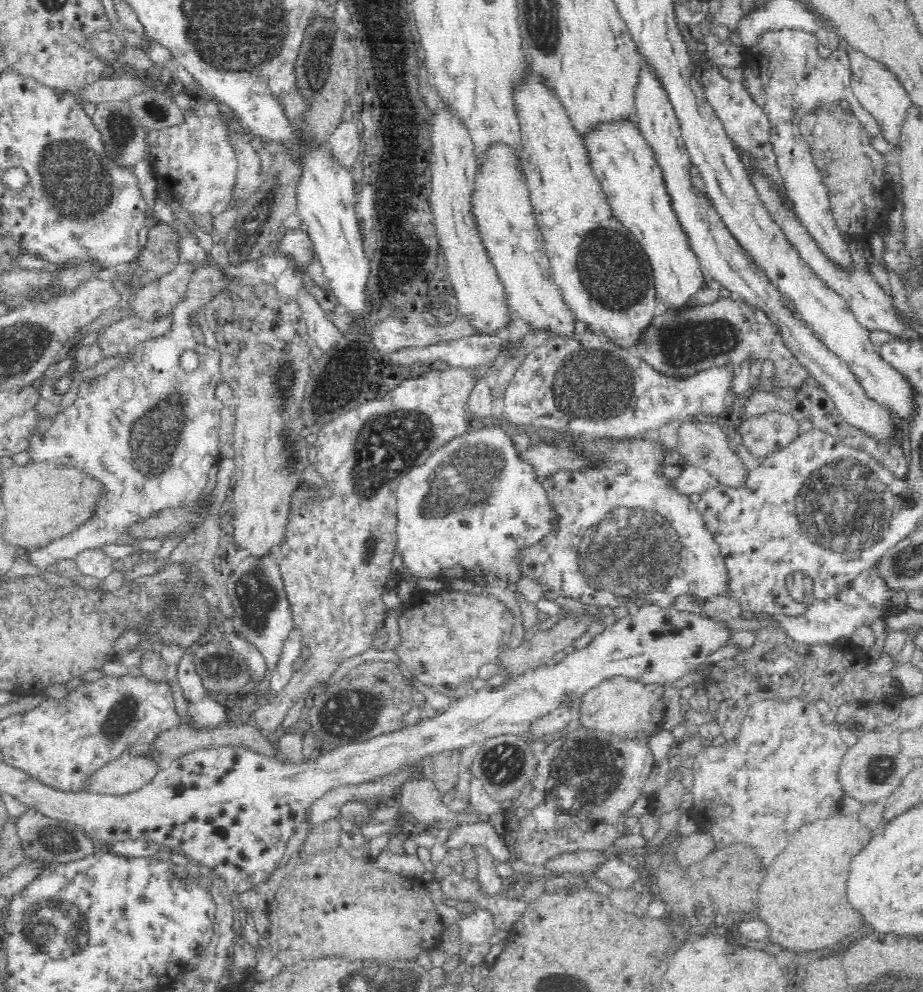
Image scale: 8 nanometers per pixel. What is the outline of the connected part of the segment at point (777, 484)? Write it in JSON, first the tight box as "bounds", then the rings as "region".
{"bounds":[695,429,899,614],"region":[[[810,429],[789,445],[761,458],[756,468],[746,468],[742,483],[712,488],[702,493],[695,505],[719,546],[726,565],[725,586],[741,609],[786,614],[792,600],[788,578],[802,576],[810,580],[816,600],[838,597],[850,588],[854,578],[869,571],[890,550],[884,536],[890,528],[894,486],[899,481],[882,465],[882,460],[870,456],[863,448],[844,445],[836,437]]]}

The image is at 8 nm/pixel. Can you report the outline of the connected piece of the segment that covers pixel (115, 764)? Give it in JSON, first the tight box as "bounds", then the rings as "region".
{"bounds":[79,751,156,796],"region":[[[127,751],[83,778],[79,790],[110,796],[130,794],[149,783],[156,772],[154,760]]]}

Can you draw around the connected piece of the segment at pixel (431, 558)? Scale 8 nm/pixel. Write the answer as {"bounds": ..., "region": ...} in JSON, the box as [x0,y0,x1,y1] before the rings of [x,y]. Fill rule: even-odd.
{"bounds":[395,426,553,584],"region":[[[486,426],[480,432],[472,432],[462,438],[449,441],[446,446],[442,446],[442,450],[438,450],[438,454],[434,454],[434,458],[426,458],[426,462],[422,462],[422,466],[418,466],[418,474],[406,474],[406,478],[402,478],[402,486],[398,486],[398,522],[395,524],[396,534],[398,534],[398,550],[401,552],[406,566],[410,568],[410,572],[416,576],[443,578],[447,581],[453,576],[463,575],[474,563],[480,563],[500,580],[506,580],[512,584],[521,577],[517,572],[517,564],[515,564],[513,556],[518,547],[537,541],[549,531],[550,521],[553,517],[549,508],[547,494],[541,487],[541,480],[535,476],[530,466],[517,457],[512,440],[500,427]],[[418,486],[426,486],[426,494],[422,494],[422,490],[418,490]]]}

